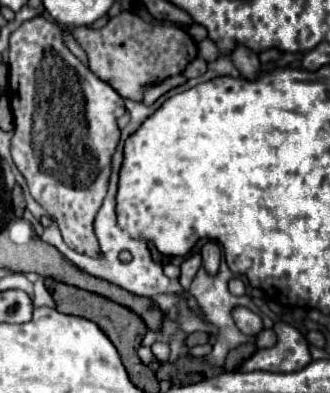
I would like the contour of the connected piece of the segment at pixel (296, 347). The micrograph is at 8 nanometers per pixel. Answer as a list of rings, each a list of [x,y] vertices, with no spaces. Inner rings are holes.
[[[285,321],[275,323],[277,345],[271,349],[257,349],[241,363],[237,371],[299,371],[313,359],[307,339]]]

